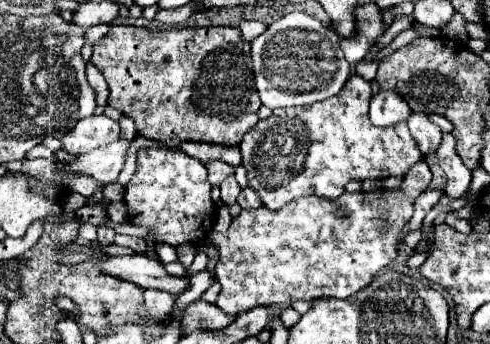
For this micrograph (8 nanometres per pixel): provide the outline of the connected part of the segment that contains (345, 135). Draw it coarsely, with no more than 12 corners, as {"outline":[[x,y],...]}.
{"outline":[[371,84],[273,110],[239,144],[265,208],[405,176],[407,124],[377,128]]}

